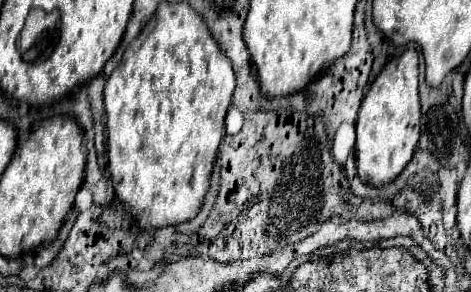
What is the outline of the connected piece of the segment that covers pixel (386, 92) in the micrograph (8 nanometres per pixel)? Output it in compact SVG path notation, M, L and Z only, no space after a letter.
M407 48L401 56L389 60L381 74L369 86L365 94L359 116L355 122L357 142L355 142L355 162L359 178L369 186L383 186L391 182L395 176L411 160L421 126L421 106L417 96L417 70L419 58L415 48Z

